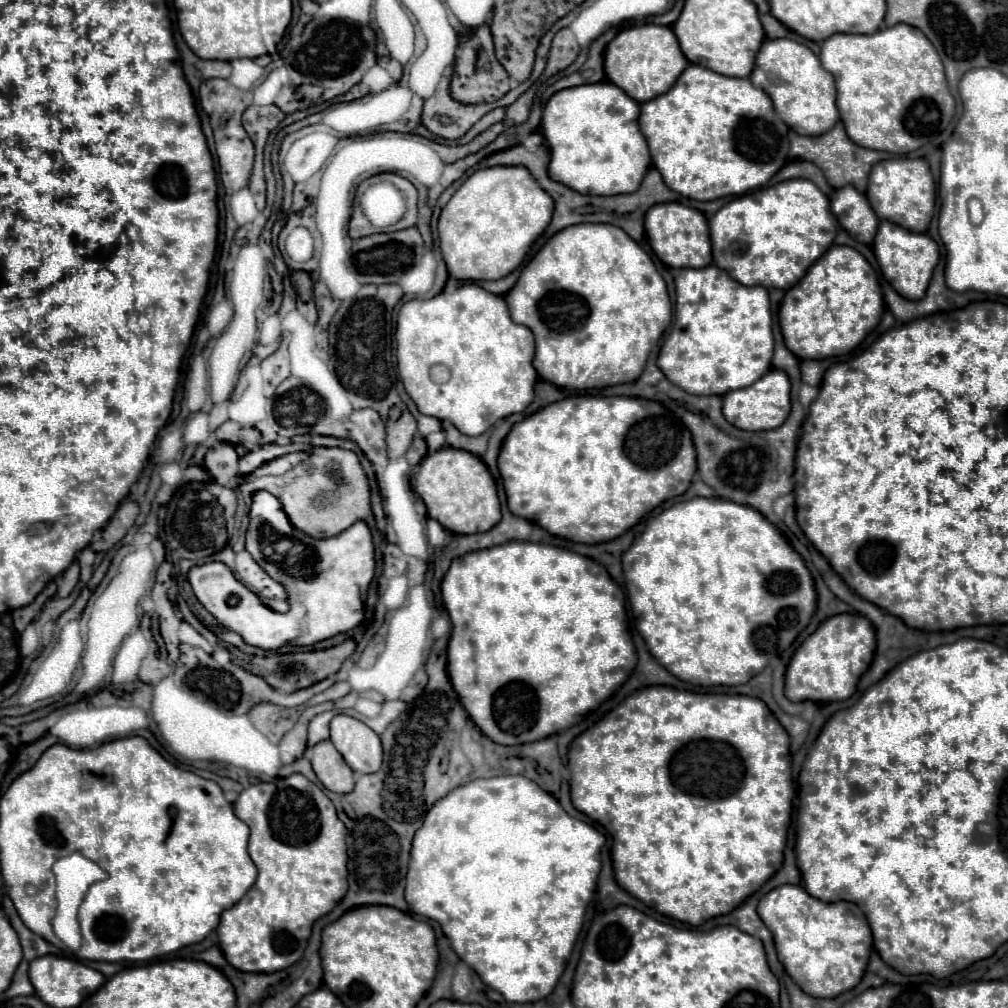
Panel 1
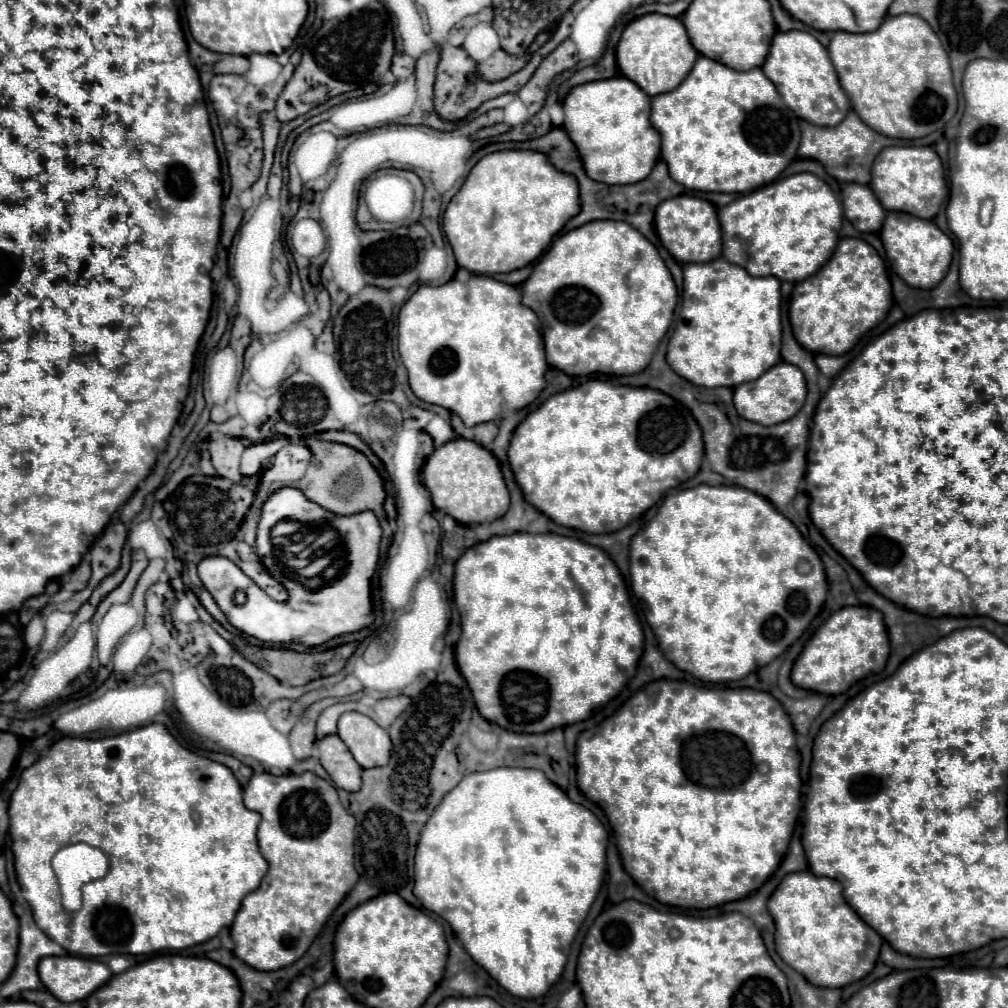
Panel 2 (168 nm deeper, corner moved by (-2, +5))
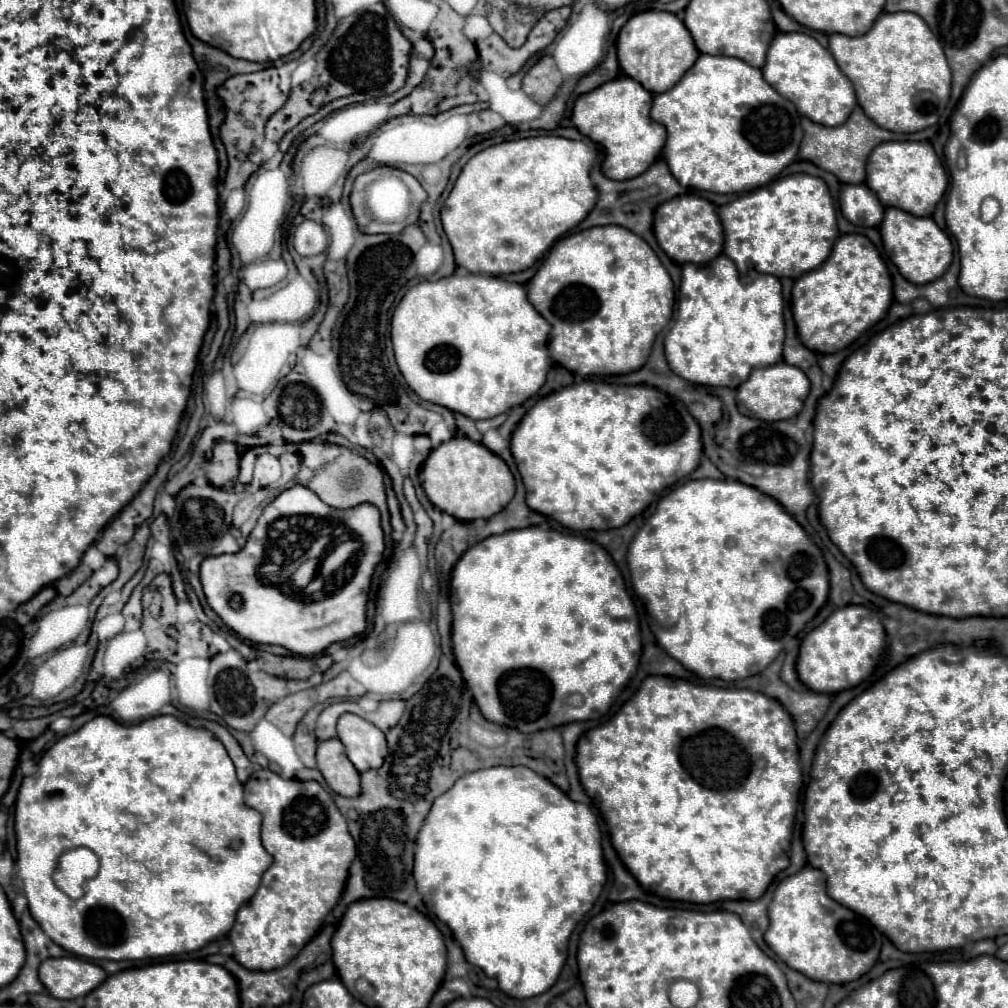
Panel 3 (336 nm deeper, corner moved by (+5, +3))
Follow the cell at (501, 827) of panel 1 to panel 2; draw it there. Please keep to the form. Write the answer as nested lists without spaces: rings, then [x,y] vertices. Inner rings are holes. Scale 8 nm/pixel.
[[[498,767],[482,773],[470,773],[442,799],[442,803],[434,809],[432,817],[428,819],[428,823],[420,833],[420,841],[416,849],[416,867],[414,867],[414,895],[422,901],[422,905],[428,911],[434,911],[436,915],[444,917],[450,923],[450,927],[462,941],[468,955],[478,965],[482,965],[506,991],[510,991],[514,997],[536,999],[546,995],[548,989],[560,979],[564,971],[570,945],[602,887],[604,871],[606,871],[606,845],[608,845],[608,835],[600,819],[584,805],[570,801],[568,795],[560,787],[556,787],[550,779],[546,779],[542,771]]]

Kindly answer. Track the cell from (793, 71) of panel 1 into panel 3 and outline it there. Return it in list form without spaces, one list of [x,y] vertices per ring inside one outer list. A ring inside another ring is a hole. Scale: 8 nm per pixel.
[[[777,33],[767,51],[763,65],[765,79],[791,103],[797,111],[815,123],[835,127],[845,123],[849,111],[857,105],[851,81],[839,71],[833,55],[805,33]]]

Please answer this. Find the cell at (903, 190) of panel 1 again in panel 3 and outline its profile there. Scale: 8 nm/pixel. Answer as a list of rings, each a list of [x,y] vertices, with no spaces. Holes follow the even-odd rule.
[[[889,141],[881,143],[873,149],[873,153],[867,159],[867,187],[879,197],[881,205],[885,207],[897,207],[901,211],[909,211],[917,217],[931,217],[935,211],[935,205],[941,201],[945,189],[947,189],[947,173],[935,155],[935,149],[929,141]]]

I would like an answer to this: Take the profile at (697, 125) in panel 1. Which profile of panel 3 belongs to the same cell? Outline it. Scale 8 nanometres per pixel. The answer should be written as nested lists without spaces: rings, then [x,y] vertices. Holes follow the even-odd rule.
[[[699,55],[675,87],[653,97],[651,117],[667,129],[663,157],[679,185],[711,193],[763,187],[795,161],[803,137],[795,105],[763,79],[761,69],[723,55]]]

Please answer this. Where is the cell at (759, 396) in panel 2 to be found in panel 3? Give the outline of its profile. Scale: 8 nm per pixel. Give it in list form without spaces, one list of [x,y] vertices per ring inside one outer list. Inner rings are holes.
[[[777,363],[773,367],[753,371],[753,375],[749,375],[749,379],[741,383],[741,387],[737,387],[737,409],[745,417],[761,419],[761,421],[791,419],[801,411],[807,393],[809,393],[807,375],[793,365]]]

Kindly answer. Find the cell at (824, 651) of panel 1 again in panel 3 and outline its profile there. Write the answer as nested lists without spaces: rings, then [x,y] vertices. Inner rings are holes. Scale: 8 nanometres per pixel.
[[[847,605],[833,611],[819,627],[805,635],[797,657],[797,675],[811,691],[837,693],[867,679],[881,659],[885,629],[879,613],[863,605]]]

